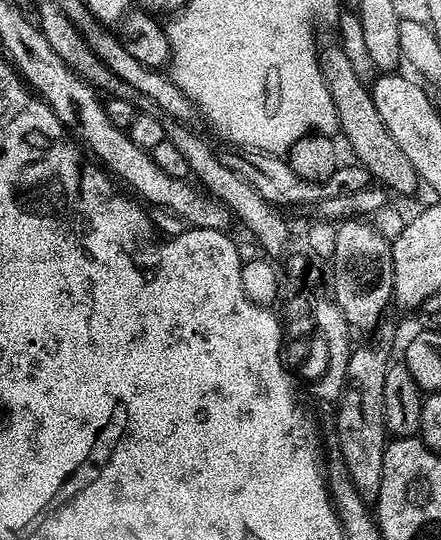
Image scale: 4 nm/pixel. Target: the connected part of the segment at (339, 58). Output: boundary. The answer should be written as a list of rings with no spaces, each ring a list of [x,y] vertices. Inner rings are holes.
[[[332,43],[319,50],[320,70],[324,76],[326,87],[330,91],[330,99],[334,99],[334,111],[338,115],[339,132],[344,133],[348,145],[357,162],[369,170],[381,186],[396,193],[412,193],[421,188],[422,182],[414,171],[414,163],[406,159],[406,151],[398,147],[394,135],[390,135],[386,123],[382,123],[382,115],[378,115],[378,107],[374,107],[371,88],[358,79],[353,66],[346,59],[343,47]],[[396,192],[396,193],[395,193]]]

